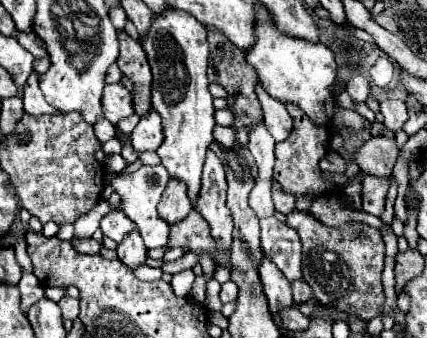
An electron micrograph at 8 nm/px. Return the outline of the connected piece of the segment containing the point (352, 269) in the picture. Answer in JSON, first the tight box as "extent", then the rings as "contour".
{"extent":[286,211,384,321],"contour":[[[292,211],[286,223],[296,229],[302,239],[302,273],[314,297],[324,307],[350,311],[350,315],[370,321],[380,315],[382,293],[382,267],[384,267],[384,241],[378,229],[364,223],[346,223],[344,227],[326,227],[316,221],[308,211]]]}

